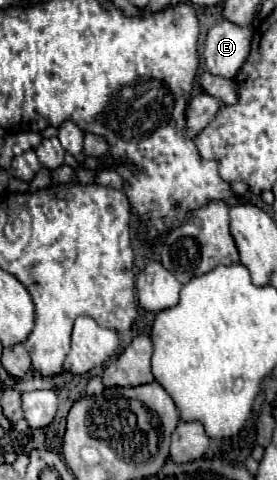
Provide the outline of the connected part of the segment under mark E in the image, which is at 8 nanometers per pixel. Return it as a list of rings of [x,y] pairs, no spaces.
[[[227,19],[213,25],[203,43],[205,69],[217,77],[235,79],[249,55],[253,27],[235,25]]]

